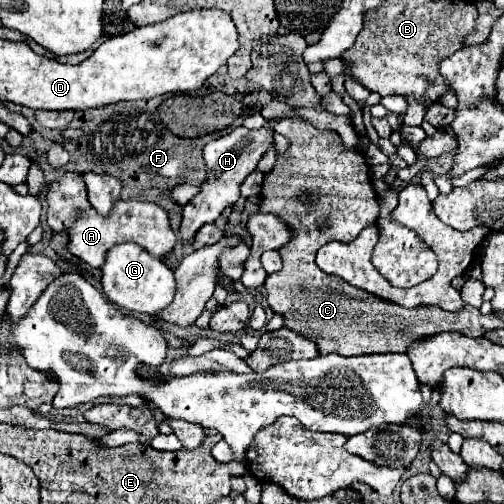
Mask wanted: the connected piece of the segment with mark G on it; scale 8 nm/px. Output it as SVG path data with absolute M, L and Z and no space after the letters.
M116 244L106 252L102 270L102 290L110 302L128 312L140 312L154 316L170 304L176 292L174 272L156 256L148 254L138 244Z

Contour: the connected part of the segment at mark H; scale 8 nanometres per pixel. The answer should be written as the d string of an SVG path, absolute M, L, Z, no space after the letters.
M278 118L268 120L260 130L248 130L244 126L234 128L232 132L228 132L226 136L212 140L204 146L204 160L206 160L206 172L208 178L202 184L202 192L184 206L182 212L182 224L180 224L180 238L182 244L186 244L188 240L194 238L196 230L206 224L206 222L214 222L224 208L236 204L240 200L240 184L246 180L246 176L250 172L256 170L256 164L260 162L260 158L274 146L274 128L276 128Z

